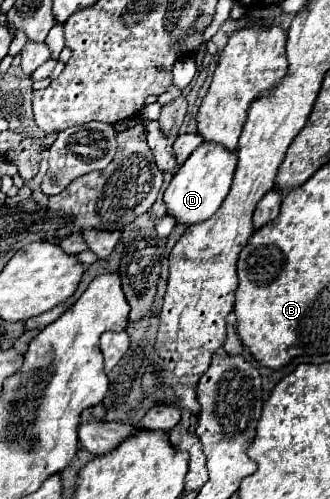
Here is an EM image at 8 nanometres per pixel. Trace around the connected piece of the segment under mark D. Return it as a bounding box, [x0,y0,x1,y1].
[164,143,238,227]

